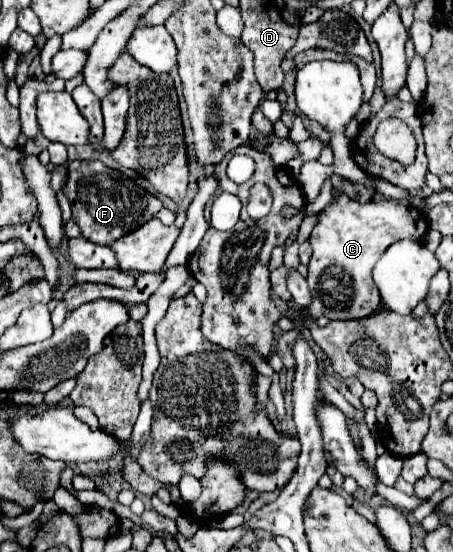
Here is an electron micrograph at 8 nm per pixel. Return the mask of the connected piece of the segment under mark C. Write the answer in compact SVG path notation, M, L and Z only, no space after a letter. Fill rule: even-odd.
M340 196L336 202L328 204L320 216L318 224L314 226L310 234L310 244L312 244L312 258L308 264L308 286L312 290L312 306L310 310L310 320L316 320L320 316L328 316L330 320L360 320L368 318L370 314L378 312L382 306L382 296L372 280L372 268L376 260L386 252L386 248L392 242L398 240L422 240L426 234L426 216L420 214L416 208L406 206L406 202L396 202L396 200L370 200L368 204L360 204L354 200L348 200L346 196Z

